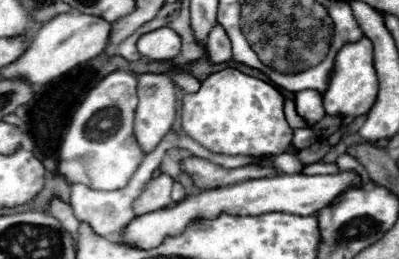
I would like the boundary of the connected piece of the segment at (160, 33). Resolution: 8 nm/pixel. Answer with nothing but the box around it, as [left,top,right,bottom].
[138,27,180,61]

